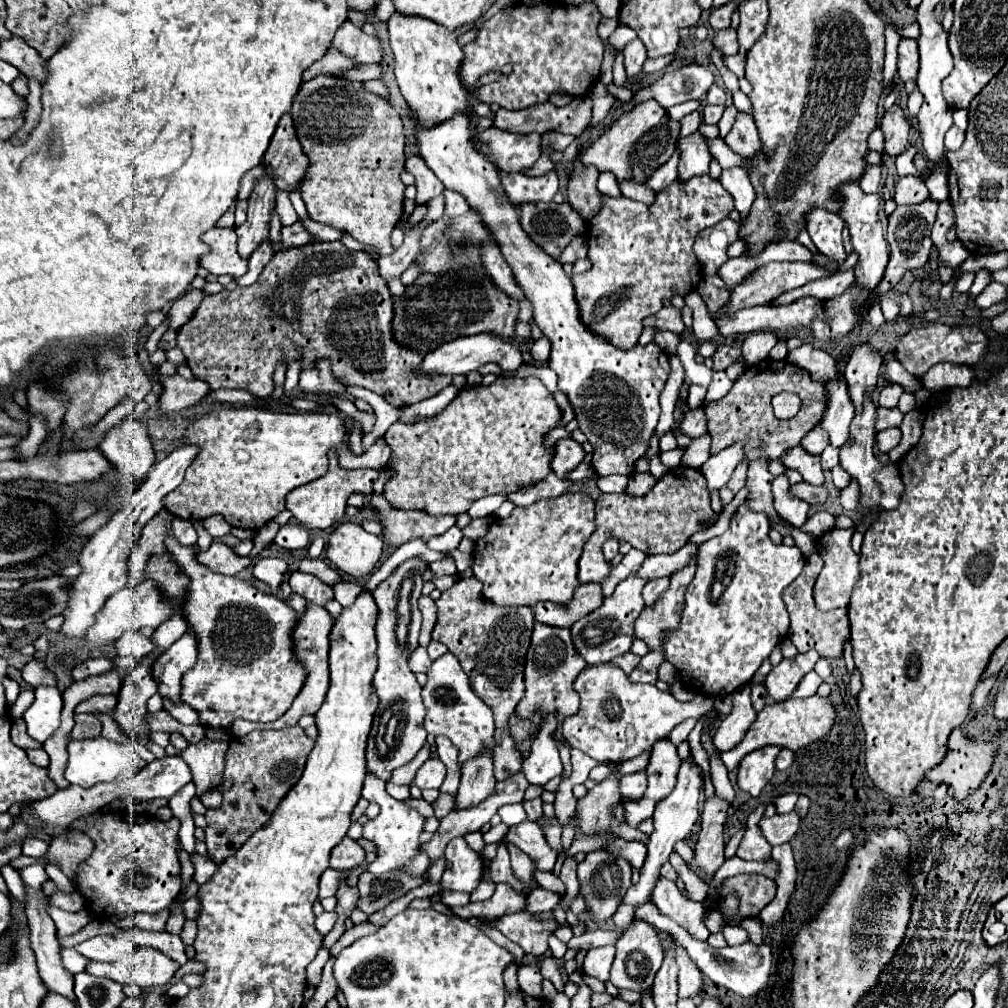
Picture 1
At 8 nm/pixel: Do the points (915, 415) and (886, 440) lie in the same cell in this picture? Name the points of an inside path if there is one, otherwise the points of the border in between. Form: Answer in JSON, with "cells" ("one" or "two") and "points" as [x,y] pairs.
{"cells":"two","points":[[888,454],[889,451],[892,451],[901,442],[902,431],[900,430],[900,428]]}

